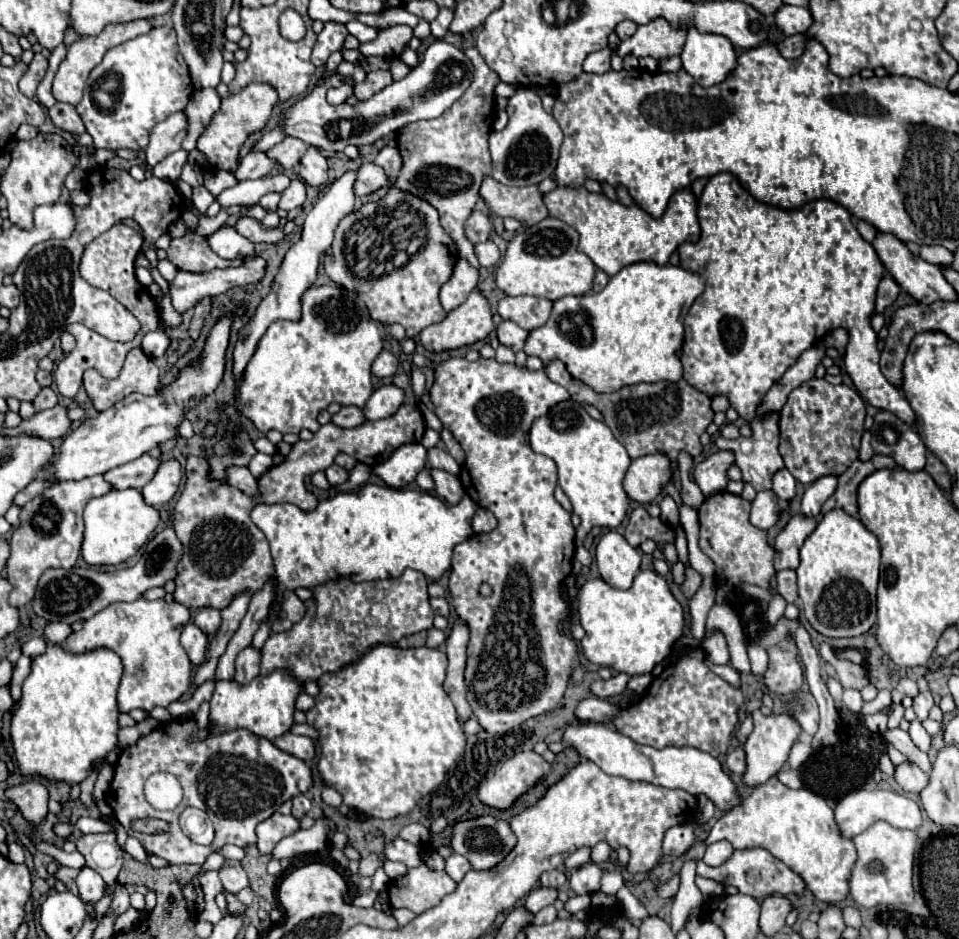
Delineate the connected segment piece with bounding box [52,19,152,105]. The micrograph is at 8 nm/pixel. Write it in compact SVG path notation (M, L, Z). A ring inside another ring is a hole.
M138 19L138 21L130 21L130 23L120 23L120 25L108 25L104 27L104 31L96 37L80 37L78 41L74 41L68 47L68 53L64 57L64 61L60 63L56 75L54 75L54 83L52 83L52 95L56 101L64 101L70 105L76 105L82 99L82 91L86 85L86 79L90 75L90 71L102 61L102 57L106 55L108 49L116 47L118 43L124 43L128 39L134 39L138 35L144 35L152 29L152 25L146 19Z

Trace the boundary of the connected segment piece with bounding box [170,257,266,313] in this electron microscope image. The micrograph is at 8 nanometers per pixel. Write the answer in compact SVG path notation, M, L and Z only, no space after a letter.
M248 257L240 267L212 269L208 273L178 271L176 279L170 283L172 305L178 313L184 313L196 307L204 297L226 293L236 285L258 283L264 277L264 267L264 259Z

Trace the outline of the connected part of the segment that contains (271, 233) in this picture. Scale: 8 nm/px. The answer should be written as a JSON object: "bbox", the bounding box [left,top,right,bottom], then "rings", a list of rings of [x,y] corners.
{"bbox":[234,215,284,243],"rings":[[[240,215],[234,227],[236,227],[236,231],[242,237],[250,239],[252,243],[280,243],[284,239],[282,229],[268,229],[268,231],[264,231],[256,219],[246,217],[246,215]]]}

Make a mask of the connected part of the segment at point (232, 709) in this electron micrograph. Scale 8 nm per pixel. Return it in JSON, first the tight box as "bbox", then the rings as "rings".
{"bbox":[210,669,300,741],"rings":[[[278,669],[266,677],[258,675],[248,685],[238,685],[236,681],[218,681],[210,699],[210,731],[214,735],[220,735],[222,731],[244,727],[268,741],[274,741],[292,727],[294,701],[298,693],[300,685],[284,669]]]}

